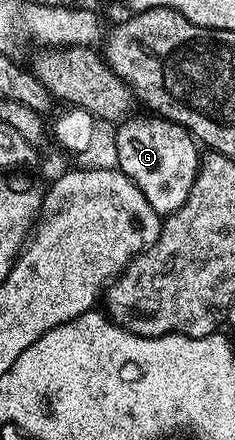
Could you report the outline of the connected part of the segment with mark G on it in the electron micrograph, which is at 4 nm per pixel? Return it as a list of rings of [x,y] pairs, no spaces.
[[[125,117],[116,130],[116,162],[120,173],[133,182],[146,196],[150,208],[161,216],[174,213],[190,196],[196,174],[200,170],[201,151],[188,129],[168,118]]]

